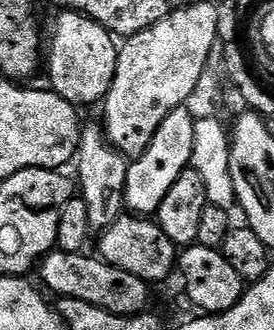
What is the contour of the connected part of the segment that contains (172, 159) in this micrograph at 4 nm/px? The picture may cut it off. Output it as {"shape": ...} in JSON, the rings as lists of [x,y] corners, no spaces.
{"shape":[[[177,106],[168,116],[164,116],[164,124],[156,128],[156,136],[152,136],[152,144],[143,154],[137,155],[127,168],[126,210],[139,216],[157,215],[161,201],[168,194],[168,188],[180,178],[185,170],[192,166],[192,148],[194,147],[195,118],[185,106]]]}

